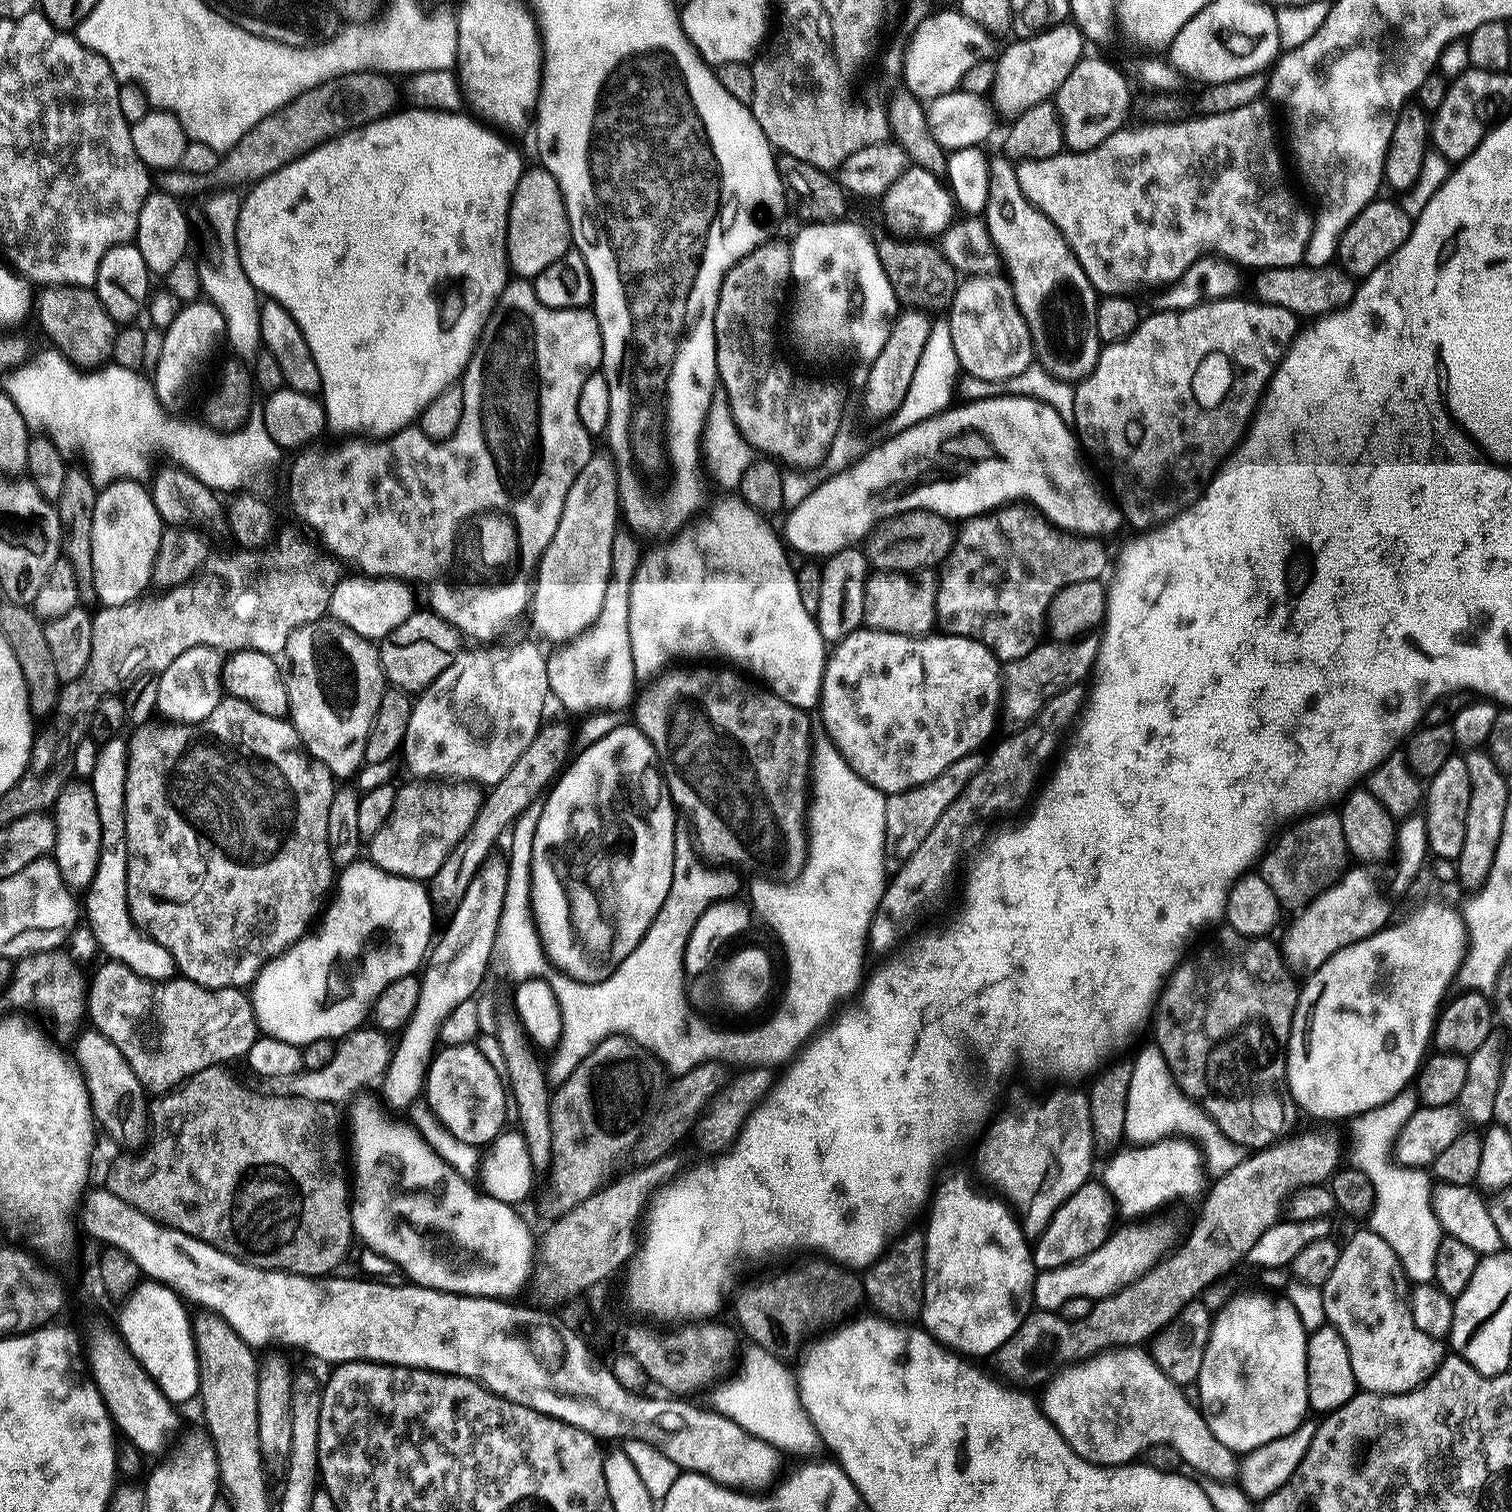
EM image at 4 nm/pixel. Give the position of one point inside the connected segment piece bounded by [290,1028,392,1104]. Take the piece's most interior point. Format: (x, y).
(363, 1054)

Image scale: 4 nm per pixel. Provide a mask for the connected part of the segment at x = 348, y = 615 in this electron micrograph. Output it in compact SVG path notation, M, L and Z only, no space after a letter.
M363 574L355 575L349 580L341 579L333 588L331 619L341 620L359 636L379 642L386 634L390 634L390 630L402 626L402 622L406 622L406 618L412 616L414 592L411 592L406 586L408 584L400 578L369 578Z

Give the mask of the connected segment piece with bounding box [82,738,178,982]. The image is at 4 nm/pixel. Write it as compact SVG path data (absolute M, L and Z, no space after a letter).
M117 738L99 745L91 765L90 783L94 798L98 802L98 822L102 826L102 846L94 876L88 883L82 908L88 911L87 927L91 929L99 951L105 957L126 965L147 980L167 982L177 975L176 959L158 942L148 939L136 927L128 913L128 851L126 850L126 814L124 813L124 791L126 790L126 766L128 765L128 746Z

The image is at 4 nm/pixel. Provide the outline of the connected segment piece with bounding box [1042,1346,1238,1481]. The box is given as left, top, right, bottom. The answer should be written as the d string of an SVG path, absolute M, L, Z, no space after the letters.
M1116 1346L1111 1350L1101 1350L1087 1358L1081 1359L1079 1362L1069 1363L1061 1372L1056 1372L1048 1380L1048 1385L1044 1388L1044 1400L1042 1399L1042 1407L1044 1417L1052 1423L1058 1430L1058 1434L1062 1434L1062 1438L1076 1451L1083 1460L1089 1460L1092 1464L1102 1464L1105 1466L1119 1466L1137 1459L1139 1454L1147 1453L1149 1448L1153 1448L1155 1444L1165 1444L1166 1446L1174 1446L1174 1450L1178 1450L1181 1461L1185 1465L1188 1464L1196 1472L1201 1472L1204 1476L1209 1476L1212 1480L1232 1480L1235 1481L1238 1476L1238 1456L1231 1448L1222 1446L1222 1442L1218 1442L1218 1438L1214 1438L1214 1434L1210 1430L1210 1426L1204 1421L1204 1415L1200 1413L1199 1407L1195 1403L1188 1401L1188 1396L1181 1385L1174 1383L1169 1378L1163 1367L1160 1368L1144 1353L1143 1347L1132 1346Z

